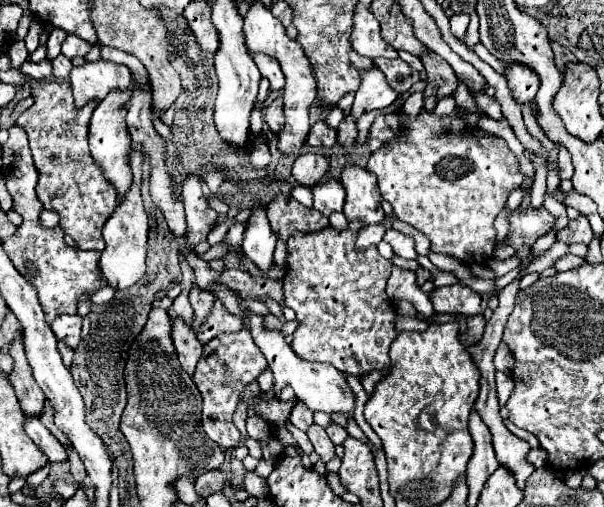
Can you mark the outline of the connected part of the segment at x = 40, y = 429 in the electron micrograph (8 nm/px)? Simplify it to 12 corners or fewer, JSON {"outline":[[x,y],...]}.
{"outline":[[37,417],[25,419],[25,433],[51,463],[67,461],[65,447]]}

